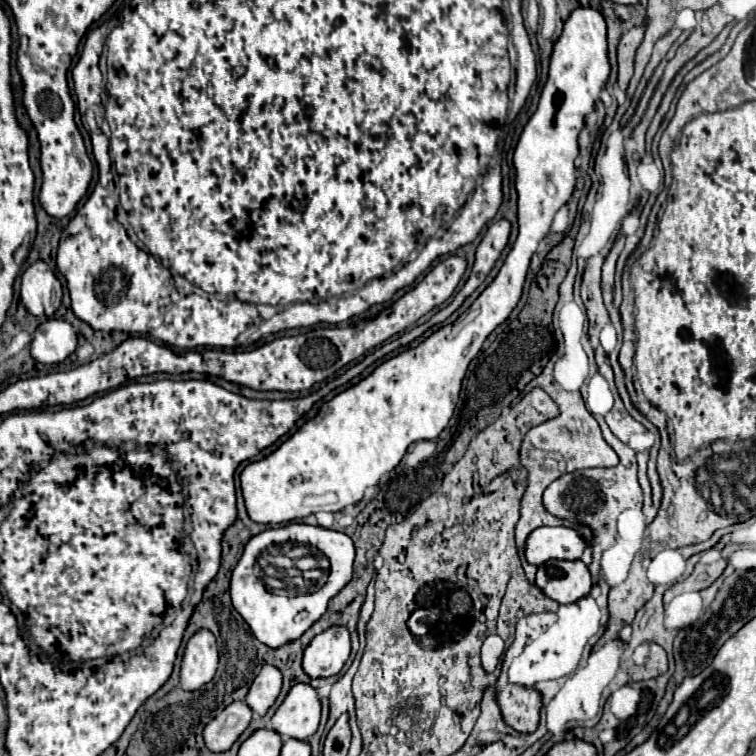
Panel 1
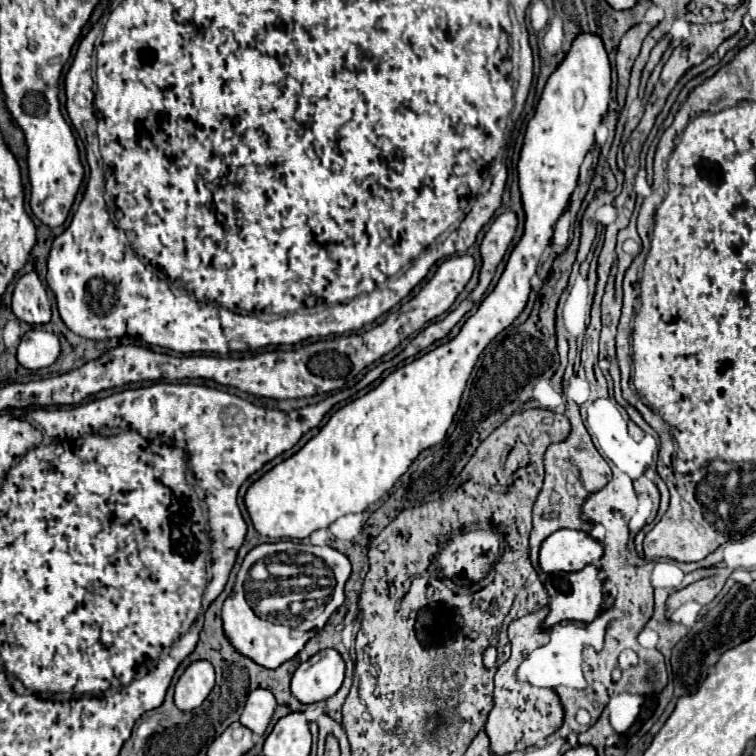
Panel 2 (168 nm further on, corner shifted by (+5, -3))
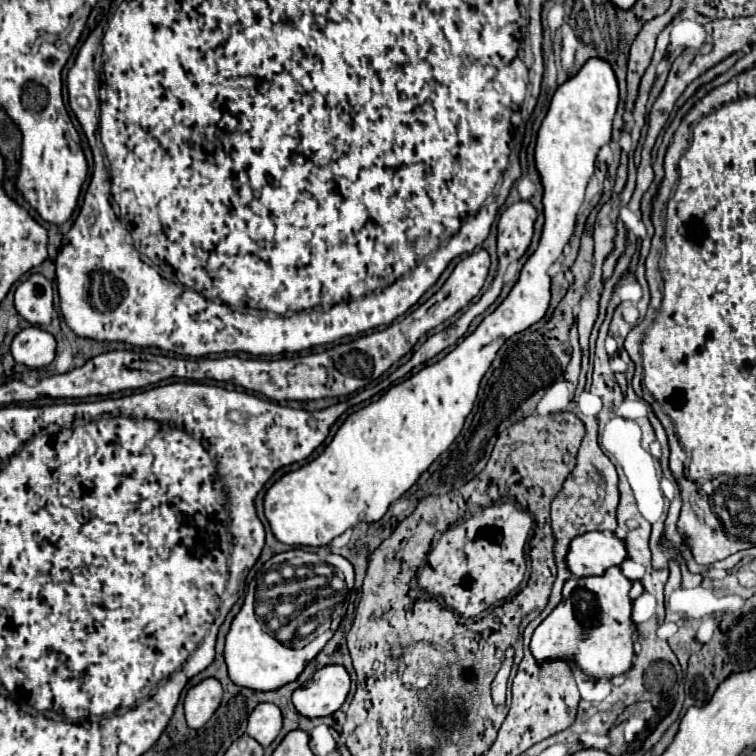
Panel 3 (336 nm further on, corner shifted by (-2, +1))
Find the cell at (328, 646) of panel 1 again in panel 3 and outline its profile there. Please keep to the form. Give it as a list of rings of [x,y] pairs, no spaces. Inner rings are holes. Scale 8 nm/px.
[[[343,666],[317,670],[307,686],[293,692],[293,706],[305,718],[323,718],[337,712],[349,694],[349,674]]]

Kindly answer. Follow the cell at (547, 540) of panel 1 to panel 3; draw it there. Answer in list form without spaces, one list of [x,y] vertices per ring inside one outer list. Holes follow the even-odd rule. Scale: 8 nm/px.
[[[587,532],[571,542],[567,566],[575,576],[603,576],[607,568],[627,558],[625,542],[613,532]]]

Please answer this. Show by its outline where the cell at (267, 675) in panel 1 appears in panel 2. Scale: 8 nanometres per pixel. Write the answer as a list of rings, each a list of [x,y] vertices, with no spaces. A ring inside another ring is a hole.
[[[256,688],[248,694],[246,706],[240,714],[240,722],[256,734],[264,734],[276,708],[276,698],[268,688]]]

